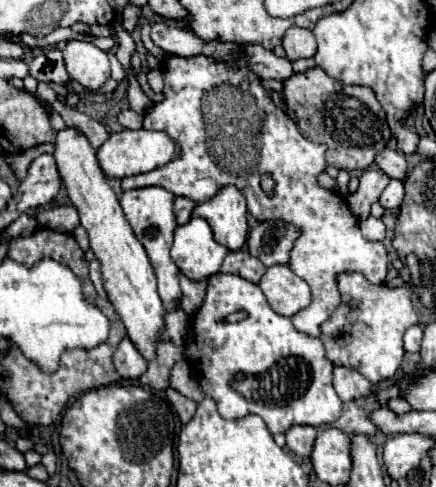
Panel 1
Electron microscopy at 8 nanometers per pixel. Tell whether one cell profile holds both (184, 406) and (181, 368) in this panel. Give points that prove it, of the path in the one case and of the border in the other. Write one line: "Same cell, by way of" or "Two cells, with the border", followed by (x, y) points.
Two cells, with the border (169, 386), (172, 386), (176, 391), (185, 395), (188, 399), (192, 399), (197, 404)

